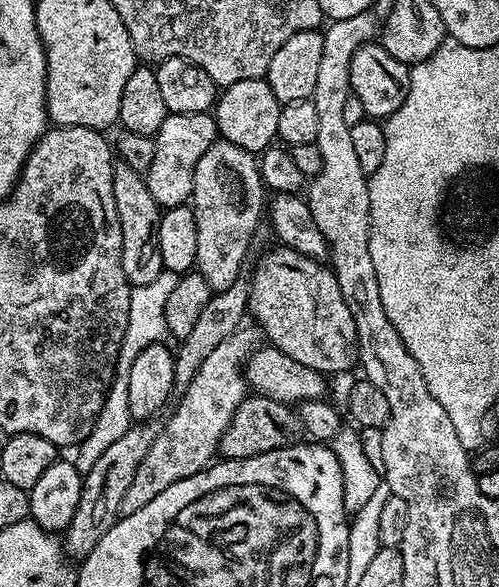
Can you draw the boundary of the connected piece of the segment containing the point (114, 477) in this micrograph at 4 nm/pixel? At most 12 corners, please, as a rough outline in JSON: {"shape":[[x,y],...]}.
{"shape":[[130,429],[85,470],[64,530],[67,558],[86,557],[122,513],[124,494],[161,435]]}

